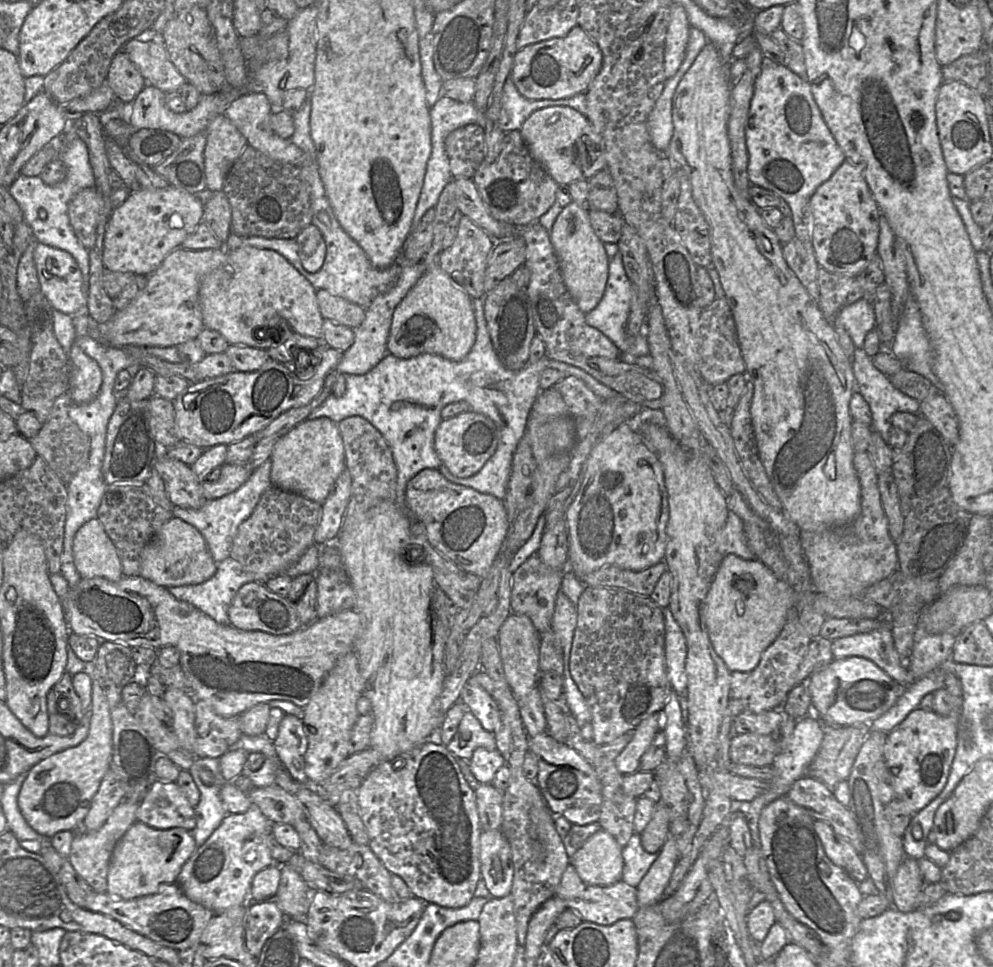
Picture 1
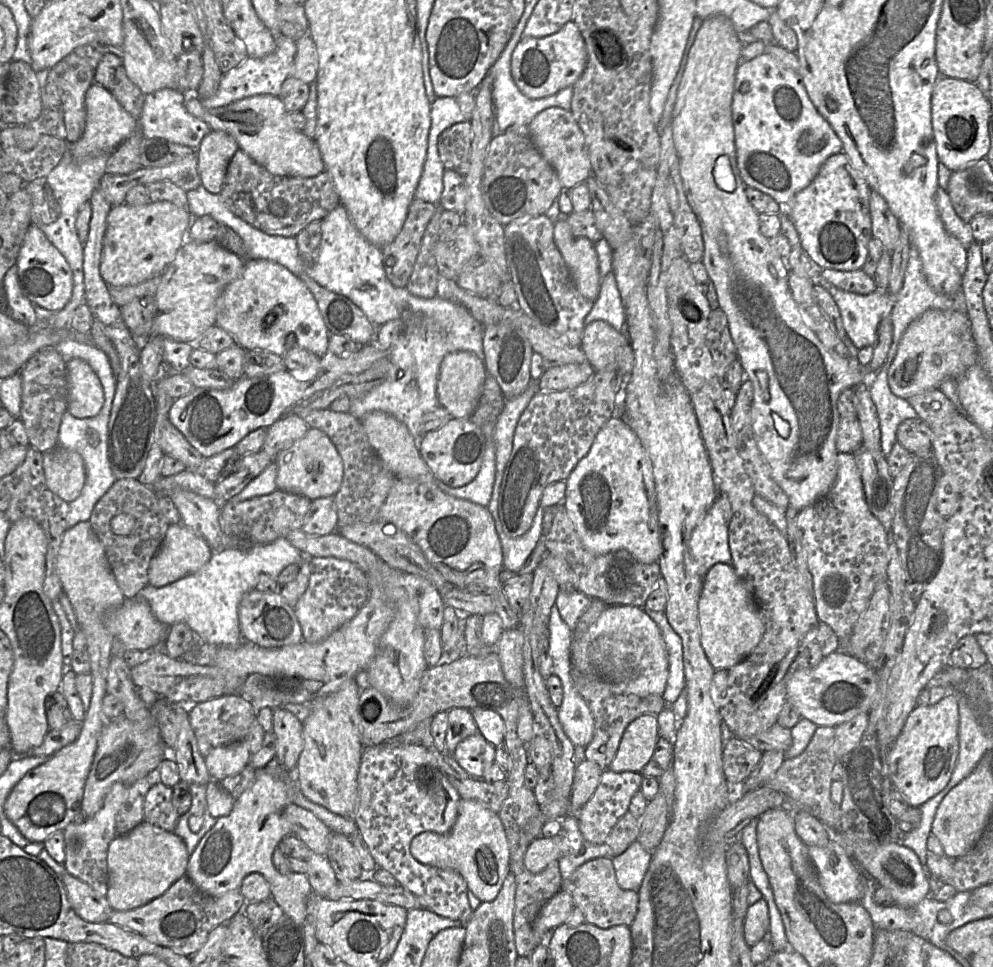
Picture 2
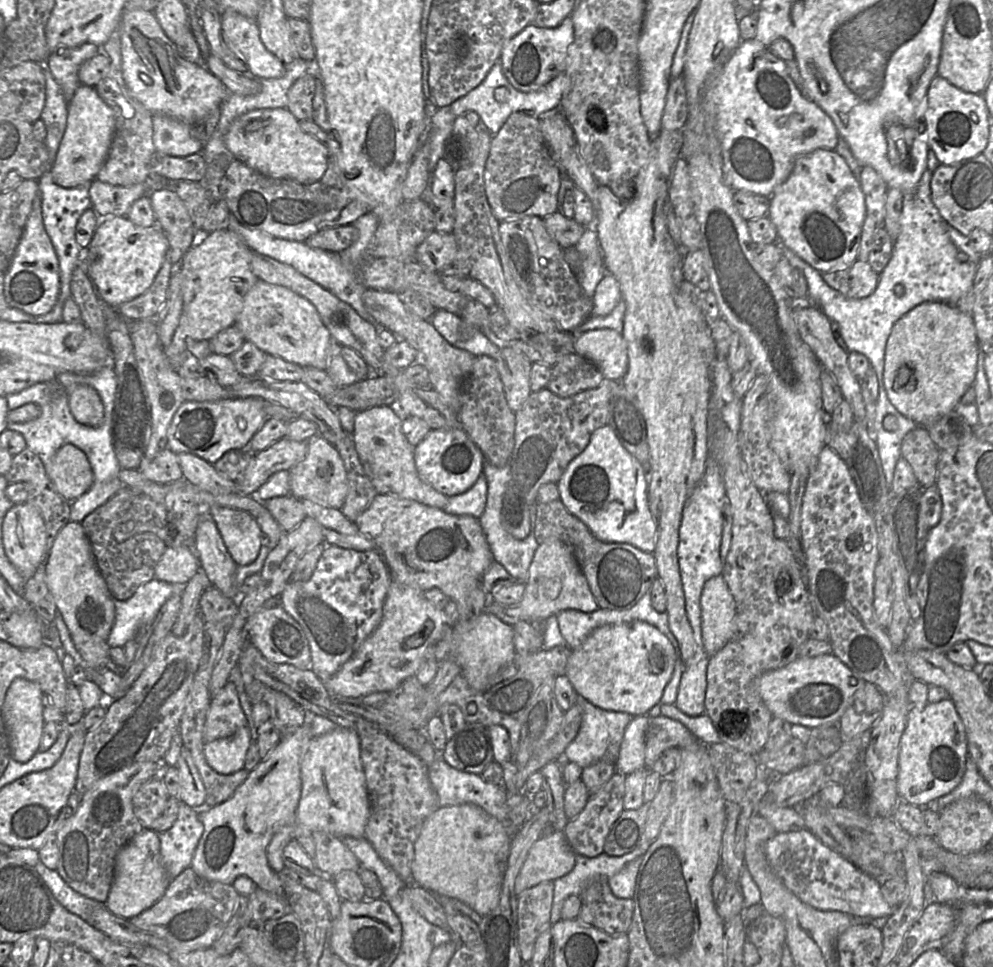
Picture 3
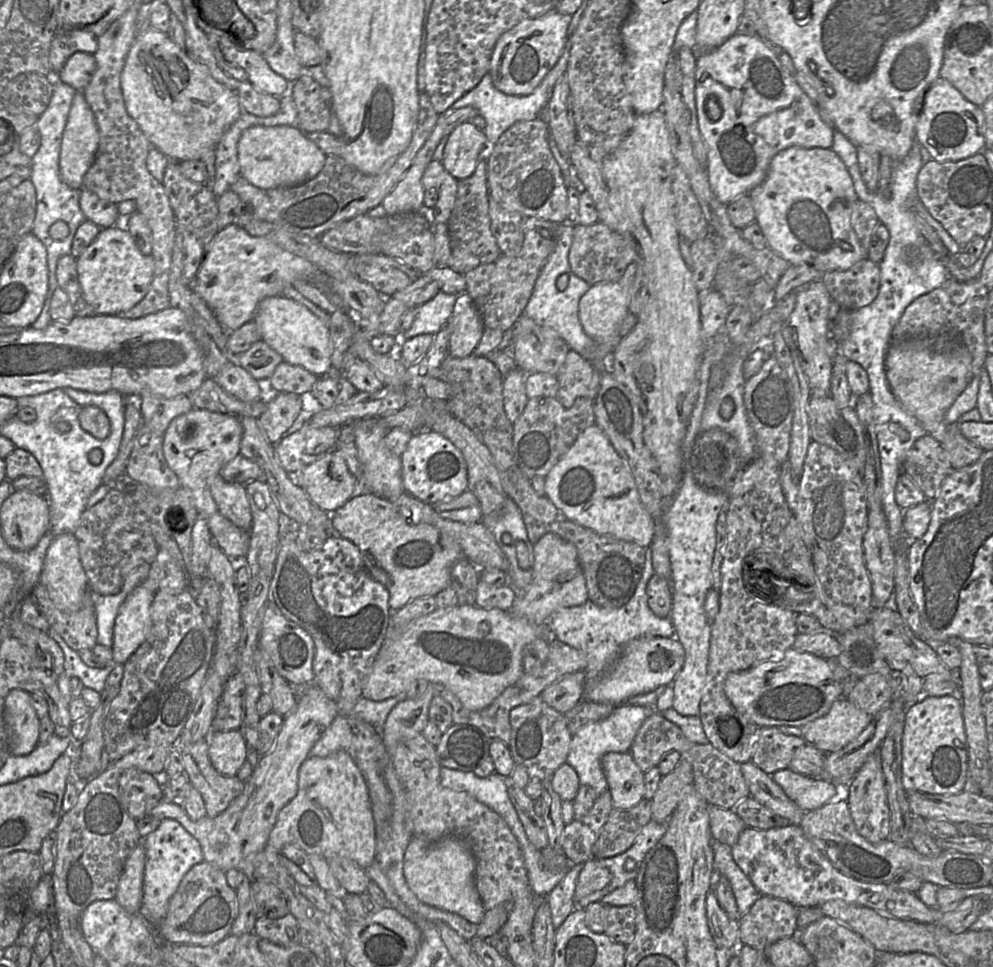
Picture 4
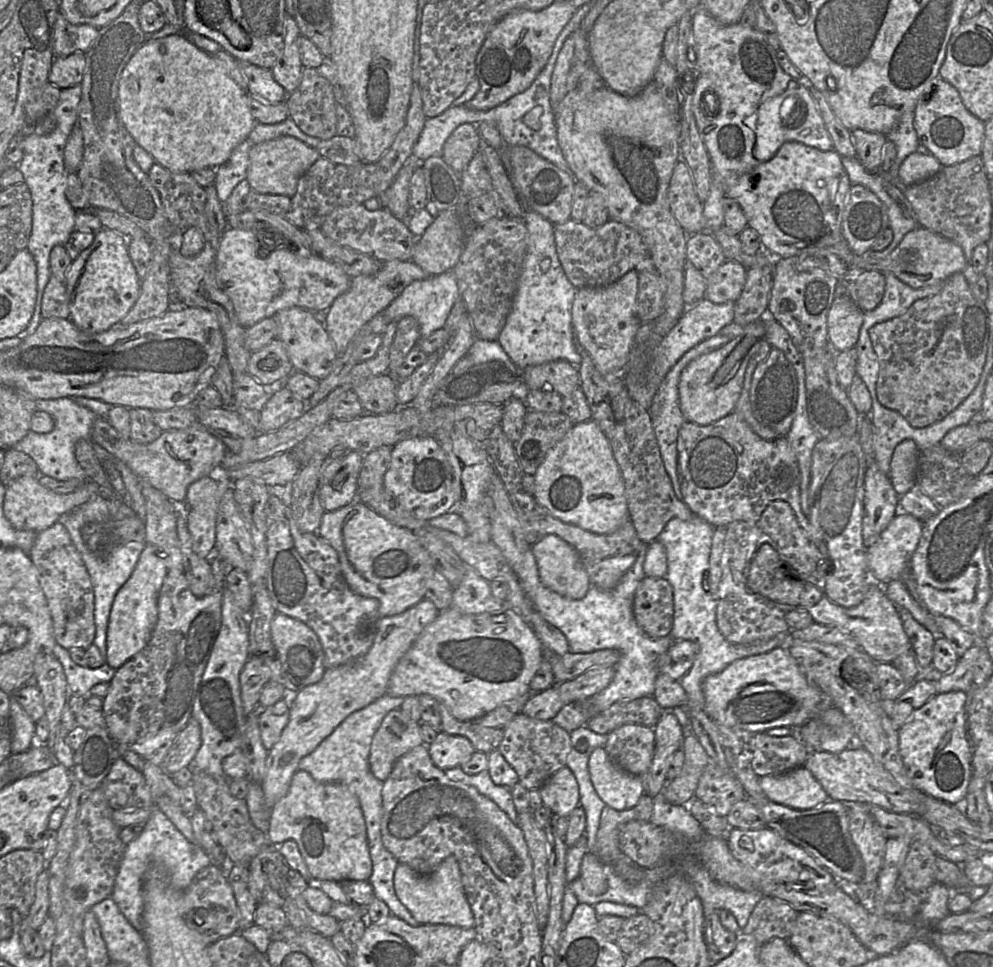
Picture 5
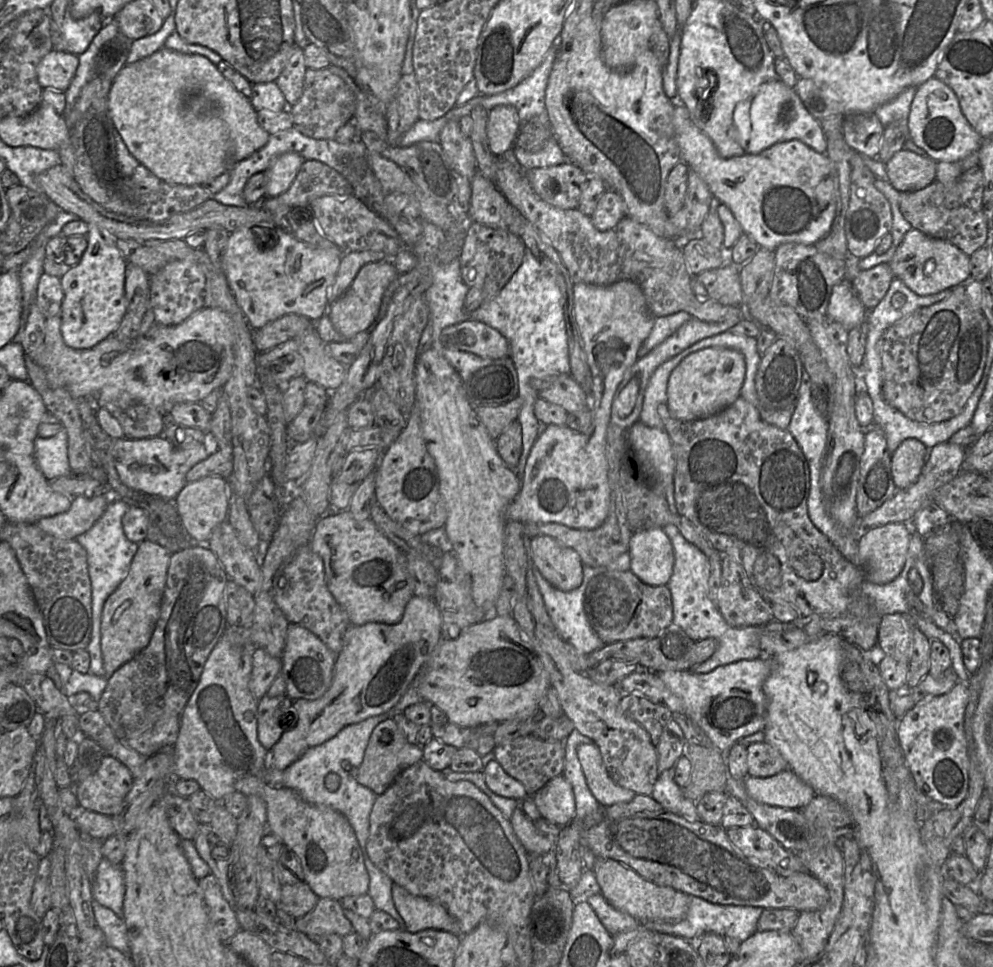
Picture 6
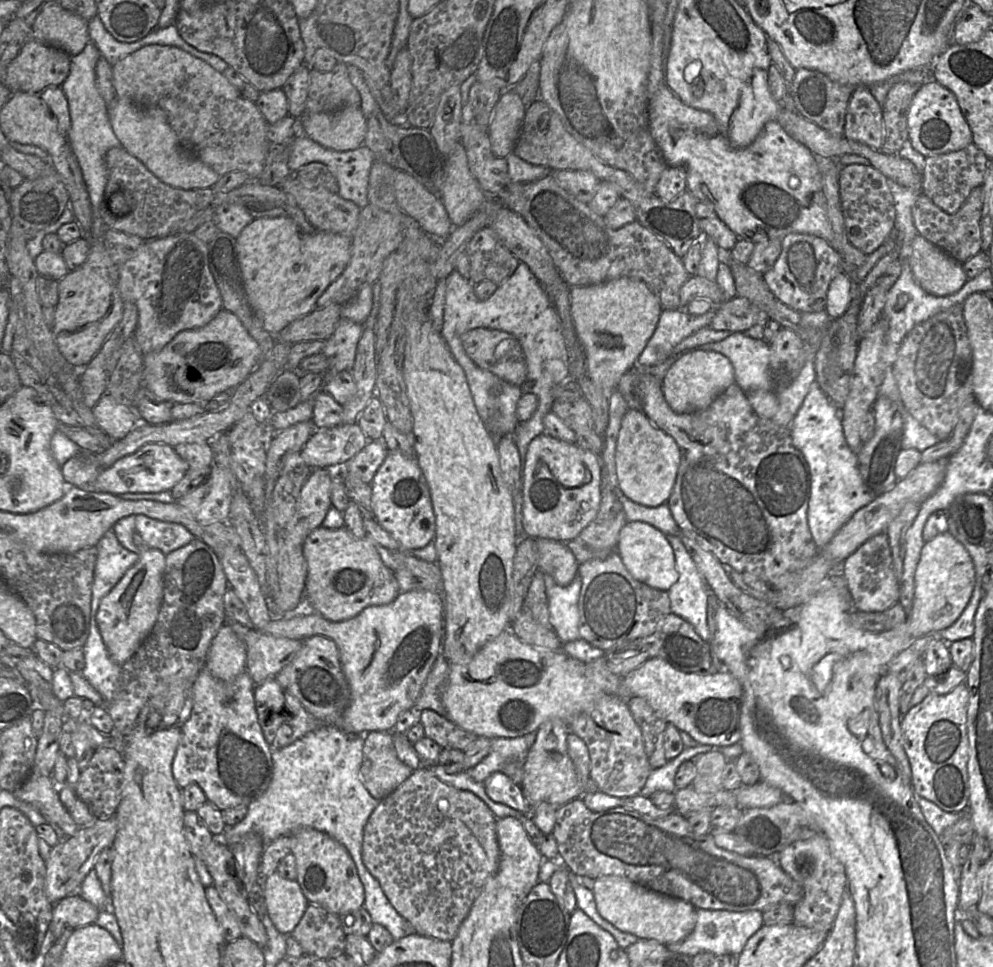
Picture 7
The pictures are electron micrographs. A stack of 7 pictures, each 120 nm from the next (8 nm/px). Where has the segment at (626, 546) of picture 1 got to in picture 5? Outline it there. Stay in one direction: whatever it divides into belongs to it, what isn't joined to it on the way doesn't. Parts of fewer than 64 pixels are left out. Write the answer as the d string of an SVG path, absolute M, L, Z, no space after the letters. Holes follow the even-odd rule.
M593 419L575 424L566 436L547 452L544 461L533 476L534 489L531 494L542 507L563 522L594 533L608 534L630 520L621 470L606 435Z

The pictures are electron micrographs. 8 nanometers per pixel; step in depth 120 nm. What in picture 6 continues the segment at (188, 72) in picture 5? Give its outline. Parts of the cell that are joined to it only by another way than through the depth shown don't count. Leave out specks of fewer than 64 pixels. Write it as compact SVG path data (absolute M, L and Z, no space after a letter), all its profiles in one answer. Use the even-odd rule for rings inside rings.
M164 47L134 63L125 64L112 82L108 108L130 153L141 165L169 184L206 185L263 147L270 135L259 125L250 98L237 91L208 58ZM189 93L204 96L211 104L210 110L201 110L197 101L191 107L187 106L185 98Z

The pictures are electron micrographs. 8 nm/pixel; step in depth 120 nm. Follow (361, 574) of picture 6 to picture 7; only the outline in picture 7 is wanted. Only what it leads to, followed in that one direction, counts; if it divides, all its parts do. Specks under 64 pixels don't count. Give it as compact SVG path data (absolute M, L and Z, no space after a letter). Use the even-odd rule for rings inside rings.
M345 526L339 529L317 527L305 539L303 555L307 563L303 597L316 614L328 621L341 622L350 620L369 606L391 603L400 594L394 572L382 562L373 543L367 537L355 537Z

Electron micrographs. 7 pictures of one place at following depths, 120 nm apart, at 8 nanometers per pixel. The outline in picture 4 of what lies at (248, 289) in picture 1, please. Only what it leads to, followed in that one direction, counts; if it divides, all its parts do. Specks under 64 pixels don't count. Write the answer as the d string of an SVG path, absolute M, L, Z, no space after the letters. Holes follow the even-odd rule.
M283 295L263 299L253 320L261 340L280 354L284 362L323 377L331 373L332 343L329 328L304 305Z

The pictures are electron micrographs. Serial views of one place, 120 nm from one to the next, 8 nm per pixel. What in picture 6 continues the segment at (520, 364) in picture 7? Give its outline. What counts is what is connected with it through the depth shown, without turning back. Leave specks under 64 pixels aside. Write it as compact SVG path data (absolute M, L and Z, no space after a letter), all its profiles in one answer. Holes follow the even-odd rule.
M466 320L445 327L439 335L439 342L447 349L458 349L492 360L509 356L505 337L479 321Z

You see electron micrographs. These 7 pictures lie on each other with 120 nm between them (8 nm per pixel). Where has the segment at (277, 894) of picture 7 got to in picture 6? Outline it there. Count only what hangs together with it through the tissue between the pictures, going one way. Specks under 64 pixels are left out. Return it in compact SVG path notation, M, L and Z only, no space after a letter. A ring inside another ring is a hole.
M305 882L284 884L281 887L281 898L277 908L296 920L308 914L319 899Z

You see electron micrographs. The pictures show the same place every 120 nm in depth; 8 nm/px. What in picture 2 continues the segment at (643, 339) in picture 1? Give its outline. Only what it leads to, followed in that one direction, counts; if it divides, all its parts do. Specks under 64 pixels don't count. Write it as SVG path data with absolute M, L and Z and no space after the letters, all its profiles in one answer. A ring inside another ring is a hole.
M612 271L602 279L599 296L585 317L585 327L594 321L604 321L615 330L625 332L625 309Z

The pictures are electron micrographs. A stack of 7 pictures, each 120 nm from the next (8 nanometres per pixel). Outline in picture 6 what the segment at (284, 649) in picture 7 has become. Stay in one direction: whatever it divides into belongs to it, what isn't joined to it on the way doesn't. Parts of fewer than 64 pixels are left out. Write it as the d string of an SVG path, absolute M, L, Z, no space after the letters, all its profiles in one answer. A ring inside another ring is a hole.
M256 647L252 653L252 670L249 689L258 700L265 696L270 685L281 672L282 659L273 657L263 648Z

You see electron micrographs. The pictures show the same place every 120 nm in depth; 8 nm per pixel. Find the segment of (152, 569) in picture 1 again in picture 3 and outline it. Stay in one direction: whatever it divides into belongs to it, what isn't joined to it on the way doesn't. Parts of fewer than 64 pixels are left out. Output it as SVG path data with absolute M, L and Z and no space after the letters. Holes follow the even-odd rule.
M192 546L166 547L156 564L154 578L186 584L199 569L200 562Z

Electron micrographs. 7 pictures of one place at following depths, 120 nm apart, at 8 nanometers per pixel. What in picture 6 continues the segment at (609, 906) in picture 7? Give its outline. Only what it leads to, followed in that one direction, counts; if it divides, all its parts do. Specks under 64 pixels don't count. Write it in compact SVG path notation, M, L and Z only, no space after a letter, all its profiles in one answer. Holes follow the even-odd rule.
M596 857L592 870L600 886L600 894L607 902L638 921L680 921L687 915L689 895L650 882L616 860Z

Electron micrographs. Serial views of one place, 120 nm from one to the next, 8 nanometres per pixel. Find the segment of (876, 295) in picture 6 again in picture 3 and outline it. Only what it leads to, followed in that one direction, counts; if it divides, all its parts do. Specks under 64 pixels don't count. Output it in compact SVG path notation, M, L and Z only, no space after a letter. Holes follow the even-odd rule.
M857 259L845 269L822 273L822 278L828 286L846 298L861 299L875 291L879 275L868 262Z

